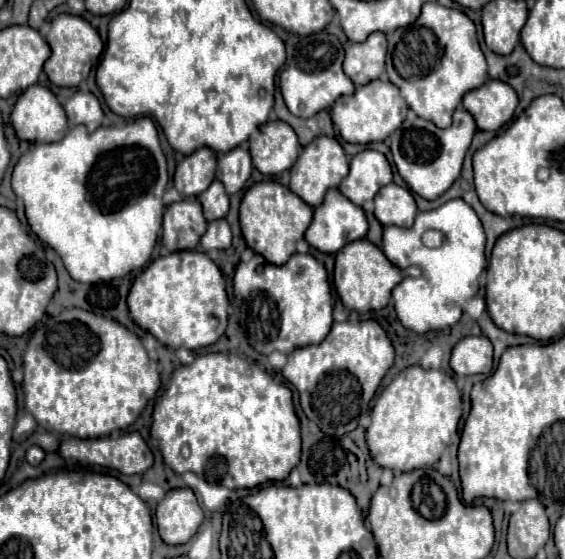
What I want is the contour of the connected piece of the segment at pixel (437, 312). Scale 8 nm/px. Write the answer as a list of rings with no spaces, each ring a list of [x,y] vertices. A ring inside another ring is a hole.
[[[452,199],[432,211],[420,211],[410,229],[384,227],[382,251],[386,253],[386,257],[398,267],[414,265],[420,269],[420,277],[406,277],[392,291],[394,307],[402,325],[416,333],[452,327],[462,315],[462,305],[470,297],[474,297],[480,287],[480,273],[486,267],[484,245],[486,237],[482,223],[474,209],[462,199]],[[426,229],[444,231],[448,235],[448,241],[438,249],[428,249],[420,239]]]

